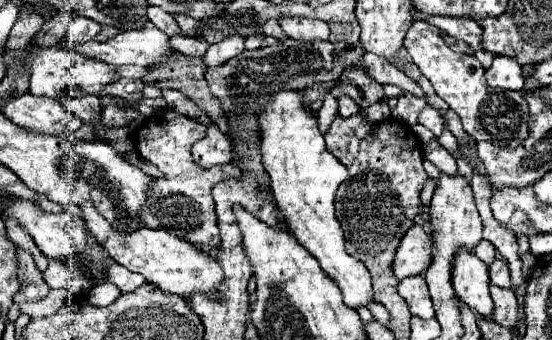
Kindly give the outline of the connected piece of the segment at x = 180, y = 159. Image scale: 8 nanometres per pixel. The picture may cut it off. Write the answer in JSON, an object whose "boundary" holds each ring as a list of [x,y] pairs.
{"boundary":[[[172,111],[166,113],[168,117],[162,117],[158,125],[148,125],[148,129],[144,129],[144,137],[138,139],[136,143],[138,153],[164,173],[164,177],[154,179],[150,183],[150,189],[146,191],[148,201],[138,211],[138,217],[146,227],[166,229],[190,243],[218,247],[218,227],[216,227],[210,189],[214,183],[226,177],[240,177],[240,169],[233,163],[217,165],[210,169],[196,165],[190,149],[194,141],[202,137],[204,125],[186,115],[176,115]]]}

